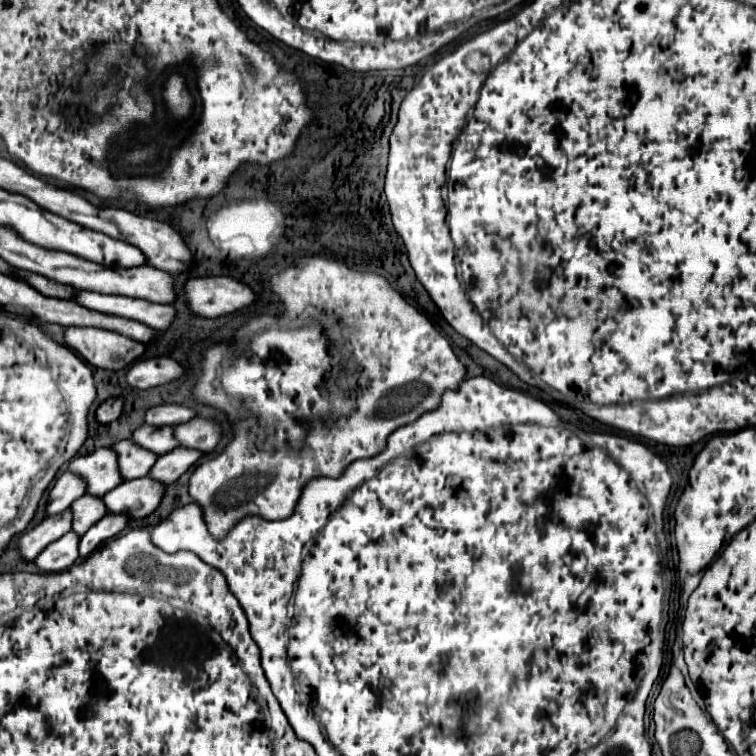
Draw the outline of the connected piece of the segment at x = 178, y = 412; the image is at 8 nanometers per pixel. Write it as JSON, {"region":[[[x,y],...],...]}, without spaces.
{"region":[[[157,405],[157,407],[147,411],[145,423],[155,425],[155,427],[181,425],[181,423],[187,423],[189,419],[193,419],[195,415],[197,413],[191,407],[183,407],[183,405]]]}

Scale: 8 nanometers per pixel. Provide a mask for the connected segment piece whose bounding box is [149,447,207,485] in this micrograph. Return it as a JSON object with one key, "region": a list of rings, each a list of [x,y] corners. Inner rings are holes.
{"region":[[[177,447],[171,453],[165,453],[157,459],[157,463],[151,469],[151,477],[169,485],[175,483],[191,465],[195,465],[201,457],[205,457],[207,453],[197,453],[197,449],[185,449],[185,447]]]}

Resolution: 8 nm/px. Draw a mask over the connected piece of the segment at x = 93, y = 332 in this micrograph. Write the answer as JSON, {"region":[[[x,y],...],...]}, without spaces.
{"region":[[[67,327],[65,341],[93,367],[119,371],[133,365],[143,353],[145,345],[125,335],[95,327]]]}

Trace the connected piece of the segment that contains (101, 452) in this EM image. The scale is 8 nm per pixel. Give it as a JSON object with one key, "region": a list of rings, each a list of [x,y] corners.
{"region":[[[111,447],[95,449],[91,455],[73,457],[69,463],[69,471],[87,479],[87,493],[103,497],[121,481],[121,473],[117,473],[117,453]]]}

